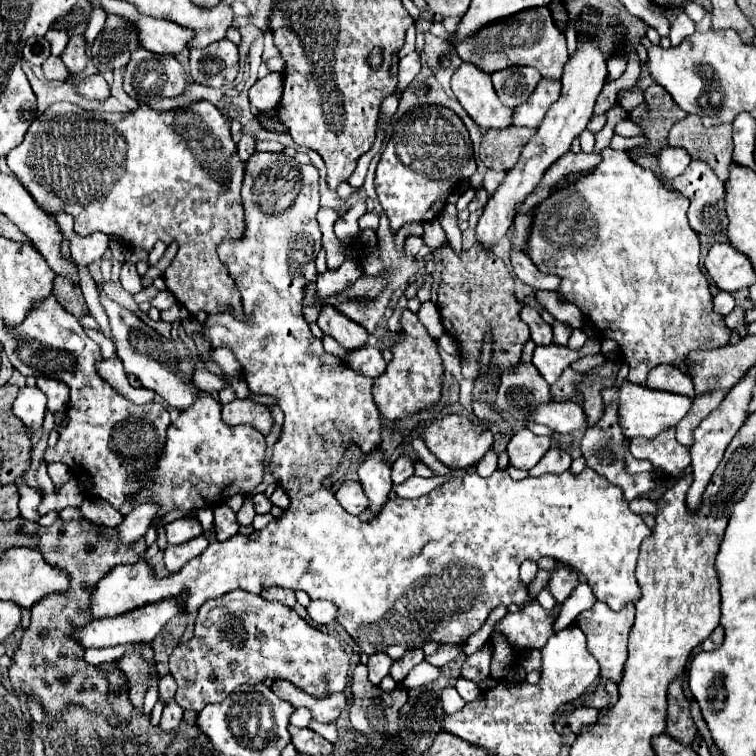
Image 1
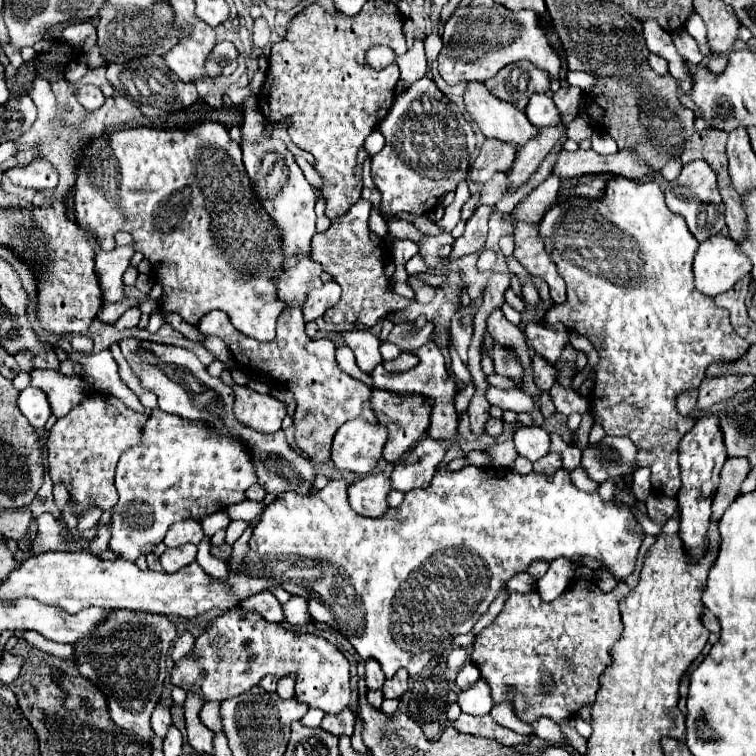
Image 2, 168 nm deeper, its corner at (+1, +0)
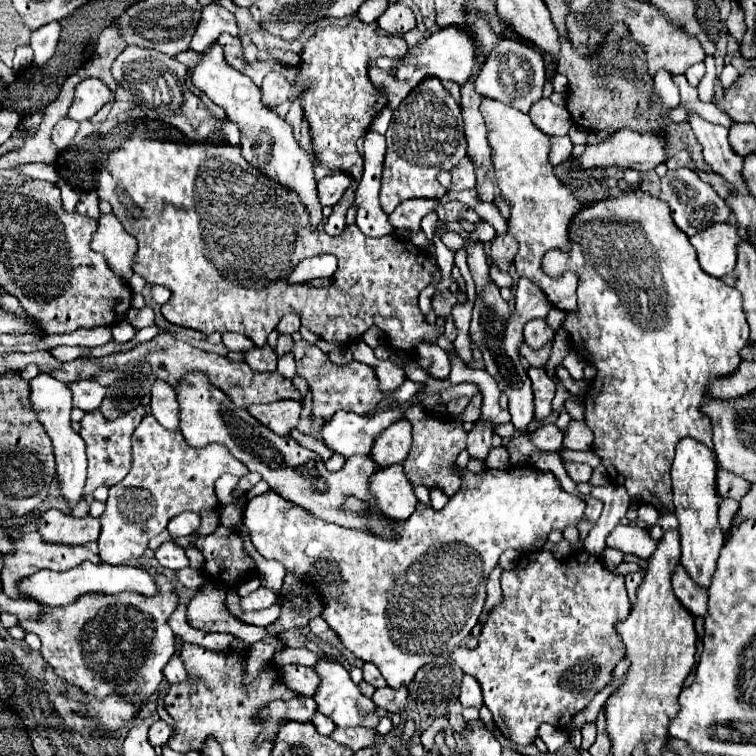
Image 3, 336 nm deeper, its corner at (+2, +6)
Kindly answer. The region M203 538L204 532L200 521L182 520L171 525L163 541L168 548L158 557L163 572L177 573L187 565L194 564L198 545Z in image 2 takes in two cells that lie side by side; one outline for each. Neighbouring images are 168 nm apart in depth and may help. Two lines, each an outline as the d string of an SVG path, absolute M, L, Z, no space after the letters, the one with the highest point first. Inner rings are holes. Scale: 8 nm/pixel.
M182 520L171 525L165 534L163 543L168 548L185 544L198 546L203 538L204 532L200 521Z
M185 544L179 547L167 548L163 555L158 558L161 561L160 564L163 567L163 572L172 574L186 568L187 565L194 564L197 553L198 546Z

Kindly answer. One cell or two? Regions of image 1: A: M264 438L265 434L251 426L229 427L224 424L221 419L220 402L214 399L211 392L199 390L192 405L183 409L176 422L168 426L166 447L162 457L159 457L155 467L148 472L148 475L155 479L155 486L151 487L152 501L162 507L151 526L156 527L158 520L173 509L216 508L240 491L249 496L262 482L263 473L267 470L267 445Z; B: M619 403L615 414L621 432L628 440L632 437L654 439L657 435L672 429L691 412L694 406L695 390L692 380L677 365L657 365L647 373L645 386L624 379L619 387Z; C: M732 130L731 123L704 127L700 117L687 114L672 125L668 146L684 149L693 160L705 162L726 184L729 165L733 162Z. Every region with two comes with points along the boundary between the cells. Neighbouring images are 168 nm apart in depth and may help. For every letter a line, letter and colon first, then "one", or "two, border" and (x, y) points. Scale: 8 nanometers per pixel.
A: one
B: two, border (645, 387), (687, 394), (693, 398)
C: one

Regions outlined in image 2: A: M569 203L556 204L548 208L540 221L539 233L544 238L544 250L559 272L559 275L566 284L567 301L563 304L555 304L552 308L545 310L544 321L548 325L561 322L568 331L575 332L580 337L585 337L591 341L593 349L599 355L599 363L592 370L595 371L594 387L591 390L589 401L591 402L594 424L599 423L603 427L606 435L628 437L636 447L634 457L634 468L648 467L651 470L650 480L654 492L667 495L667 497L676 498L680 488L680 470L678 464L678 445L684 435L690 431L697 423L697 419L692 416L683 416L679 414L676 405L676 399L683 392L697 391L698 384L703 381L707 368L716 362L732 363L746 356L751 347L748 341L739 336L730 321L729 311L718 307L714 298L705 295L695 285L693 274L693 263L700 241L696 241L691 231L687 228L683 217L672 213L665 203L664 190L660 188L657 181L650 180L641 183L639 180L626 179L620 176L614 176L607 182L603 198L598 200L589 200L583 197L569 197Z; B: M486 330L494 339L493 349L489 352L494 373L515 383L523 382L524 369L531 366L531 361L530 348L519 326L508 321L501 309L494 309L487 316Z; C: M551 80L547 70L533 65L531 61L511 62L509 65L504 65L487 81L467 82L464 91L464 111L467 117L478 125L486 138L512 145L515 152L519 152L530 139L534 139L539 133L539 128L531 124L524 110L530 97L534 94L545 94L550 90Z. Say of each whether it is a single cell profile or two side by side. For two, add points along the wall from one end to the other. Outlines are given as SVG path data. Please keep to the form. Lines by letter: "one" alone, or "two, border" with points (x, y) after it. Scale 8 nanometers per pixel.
A: one
B: two, border (494, 342), (509, 346), (518, 356), (524, 368)
C: two, border (484, 82), (484, 86), (500, 100), (513, 104), (523, 111)

